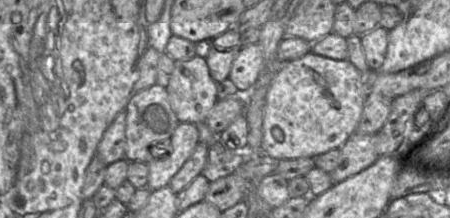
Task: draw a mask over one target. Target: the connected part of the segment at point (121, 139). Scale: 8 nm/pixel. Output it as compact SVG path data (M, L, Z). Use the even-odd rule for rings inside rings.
M120 112L106 129L97 146L95 157L106 165L125 158L126 151L126 112Z

